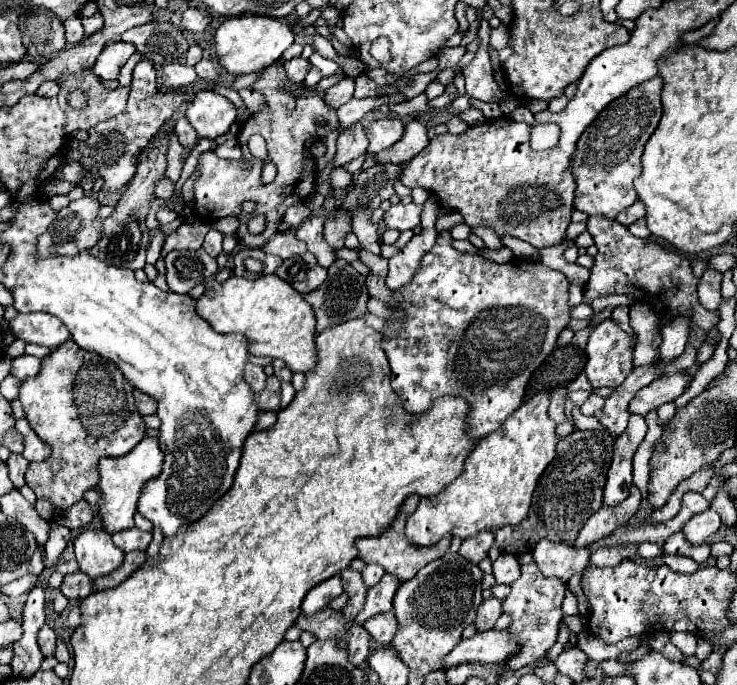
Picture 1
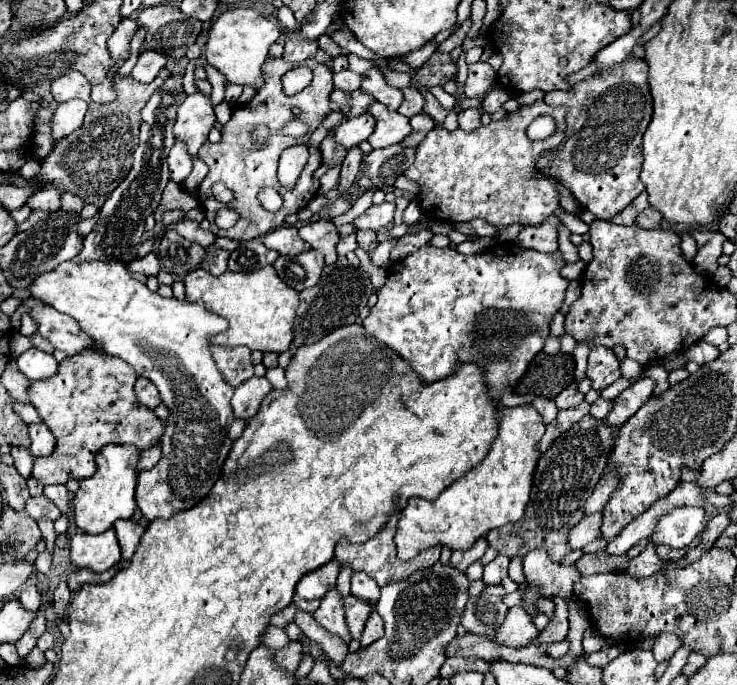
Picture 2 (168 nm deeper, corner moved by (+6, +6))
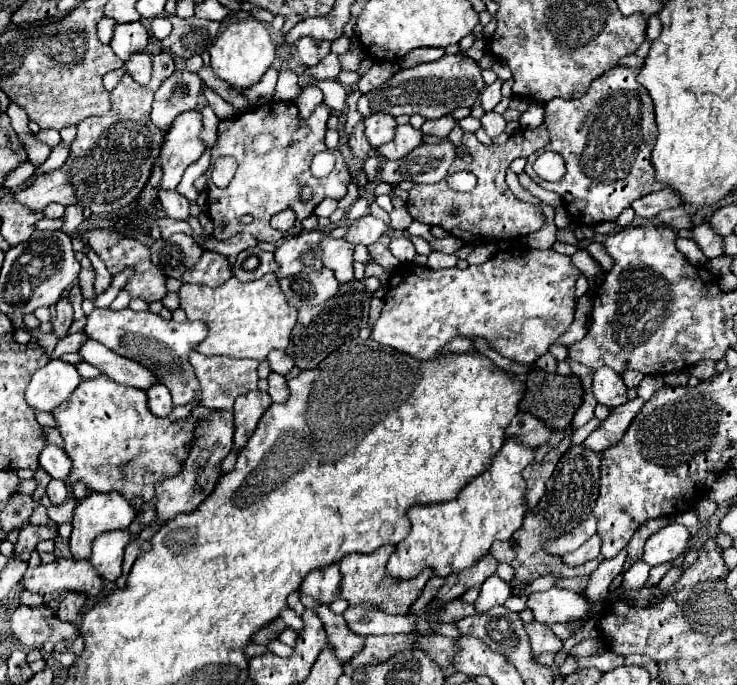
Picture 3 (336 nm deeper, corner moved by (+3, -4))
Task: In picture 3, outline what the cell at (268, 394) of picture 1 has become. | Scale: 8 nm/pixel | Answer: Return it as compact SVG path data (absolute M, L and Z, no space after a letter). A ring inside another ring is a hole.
M252 390L248 394L238 396L238 400L234 402L234 450L242 450L248 442L248 438L252 436L252 432L256 430L262 414L266 412L266 408L272 404L270 396L266 392L260 390Z

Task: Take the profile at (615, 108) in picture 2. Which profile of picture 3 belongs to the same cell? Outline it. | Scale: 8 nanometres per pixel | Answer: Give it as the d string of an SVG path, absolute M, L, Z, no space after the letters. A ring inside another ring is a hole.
M616 66L594 80L582 98L572 102L554 98L544 104L544 126L550 134L546 150L552 150L564 158L566 174L558 182L540 180L532 170L540 150L528 156L524 172L542 188L556 192L562 198L570 220L580 226L614 222L634 200L666 186L656 182L654 166L650 162L658 136L652 98L648 90L638 84L636 76L638 68Z

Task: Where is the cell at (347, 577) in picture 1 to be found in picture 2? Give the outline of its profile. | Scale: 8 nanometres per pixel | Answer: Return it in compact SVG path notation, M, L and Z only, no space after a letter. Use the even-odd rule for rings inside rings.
M333 586L321 600L321 606L315 610L315 620L329 632L341 636L345 642L351 642L351 634L347 630L345 622L345 608L343 608L343 596L339 594L337 586Z

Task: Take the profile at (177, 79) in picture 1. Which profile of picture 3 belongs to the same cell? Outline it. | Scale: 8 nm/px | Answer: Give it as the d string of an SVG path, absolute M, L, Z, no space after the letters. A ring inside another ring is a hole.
M136 52L124 62L124 72L128 72L138 84L148 84L150 74L152 74L152 64L150 56L146 52Z

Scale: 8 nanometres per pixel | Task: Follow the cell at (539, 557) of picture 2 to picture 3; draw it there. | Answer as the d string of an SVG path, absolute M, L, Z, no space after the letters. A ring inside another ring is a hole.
M550 588L540 594L530 594L528 608L532 610L536 622L556 624L584 618L590 610L590 604L576 592Z

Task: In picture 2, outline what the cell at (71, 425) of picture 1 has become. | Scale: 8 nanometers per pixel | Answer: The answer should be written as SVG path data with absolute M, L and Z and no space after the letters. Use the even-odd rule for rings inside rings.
M81 350L65 358L55 376L29 384L29 404L33 404L55 436L57 444L51 456L35 458L31 476L43 486L67 484L71 478L83 480L95 474L95 454L103 444L135 444L145 450L159 442L163 422L153 410L141 406L133 394L135 370L121 358L111 358L95 350Z

